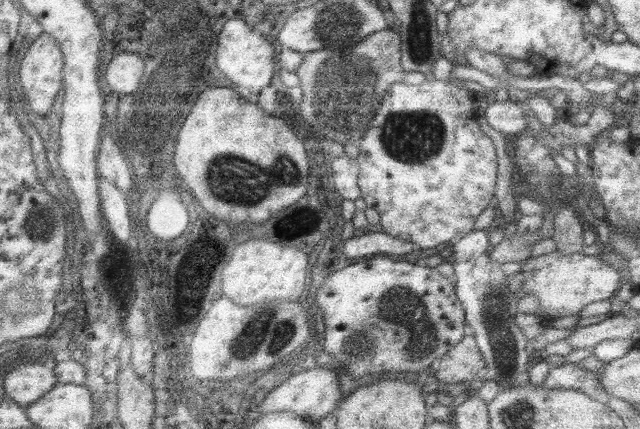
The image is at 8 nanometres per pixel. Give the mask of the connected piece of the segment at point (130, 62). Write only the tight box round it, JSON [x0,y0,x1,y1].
[104,54,144,96]

